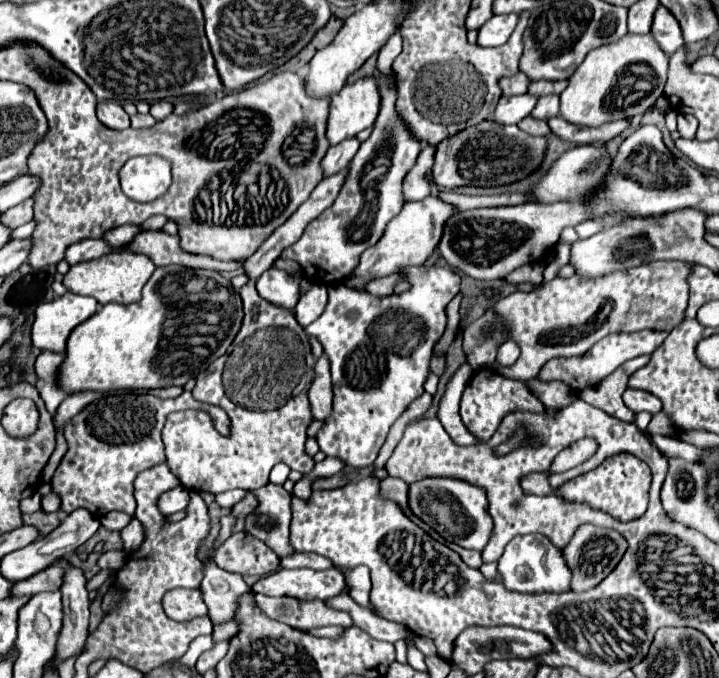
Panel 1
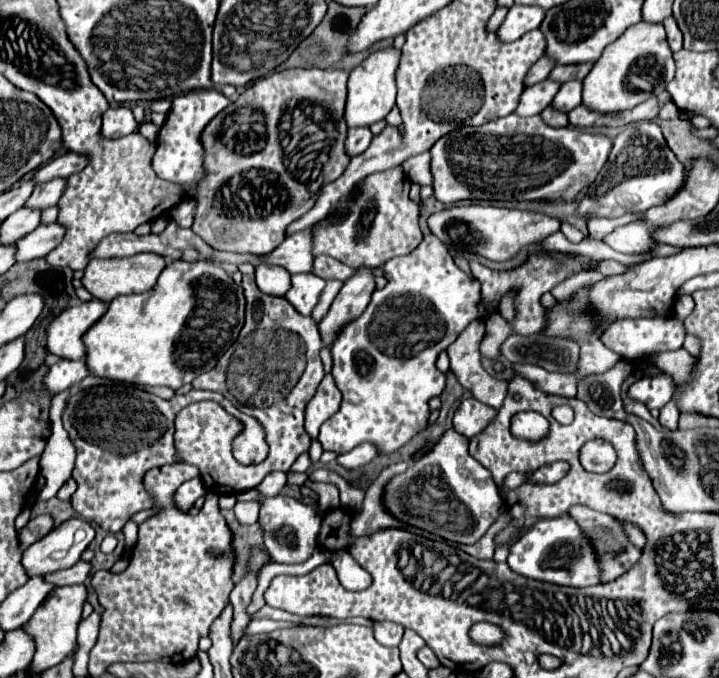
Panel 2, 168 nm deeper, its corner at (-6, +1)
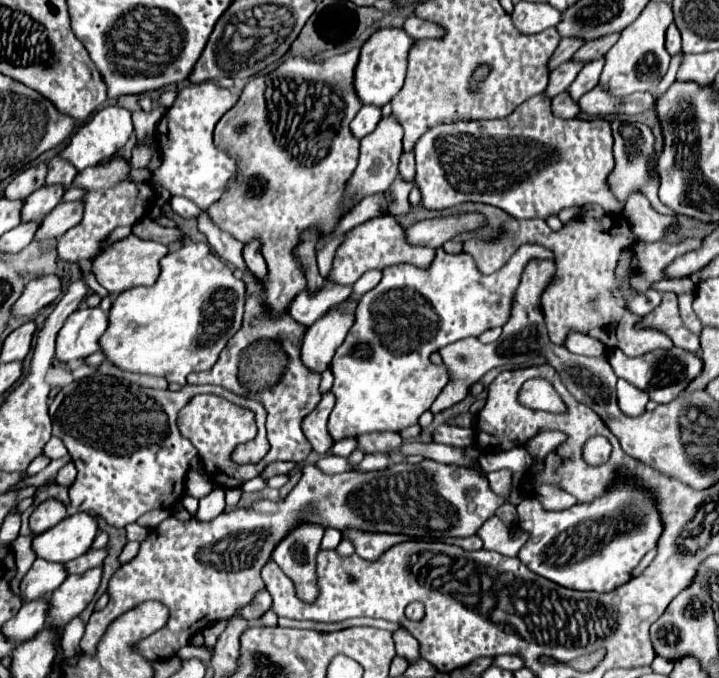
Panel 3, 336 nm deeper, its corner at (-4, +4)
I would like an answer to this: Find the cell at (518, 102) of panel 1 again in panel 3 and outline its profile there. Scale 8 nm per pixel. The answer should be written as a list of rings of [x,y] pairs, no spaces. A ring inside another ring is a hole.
[[[570,60],[570,62],[564,62],[562,66],[558,66],[556,70],[552,70],[544,94],[546,94],[548,98],[554,98],[554,96],[558,96],[560,92],[564,92],[564,90],[570,86],[570,82],[576,78],[576,74],[582,70],[582,66],[584,66],[584,64],[580,64],[580,62],[574,64],[574,62]]]

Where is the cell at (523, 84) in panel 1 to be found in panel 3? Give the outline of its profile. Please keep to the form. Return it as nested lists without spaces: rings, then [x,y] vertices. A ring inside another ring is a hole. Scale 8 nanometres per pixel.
[[[562,38],[560,44],[558,44],[558,48],[554,50],[554,54],[550,56],[548,68],[554,70],[554,68],[558,68],[560,64],[568,62],[568,60],[574,56],[574,52],[576,52],[582,44],[584,44],[584,40],[580,40],[580,38]]]

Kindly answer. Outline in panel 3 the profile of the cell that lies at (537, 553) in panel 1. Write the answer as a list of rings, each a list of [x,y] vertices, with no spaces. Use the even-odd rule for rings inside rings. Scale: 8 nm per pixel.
[[[618,480],[606,496],[596,498],[592,504],[576,504],[562,512],[544,510],[536,498],[524,498],[518,504],[518,518],[520,528],[530,534],[518,552],[520,562],[534,574],[572,590],[610,592],[624,584],[630,580],[630,570],[648,550],[656,548],[662,534],[660,514],[650,496],[626,486],[626,480],[624,484]]]

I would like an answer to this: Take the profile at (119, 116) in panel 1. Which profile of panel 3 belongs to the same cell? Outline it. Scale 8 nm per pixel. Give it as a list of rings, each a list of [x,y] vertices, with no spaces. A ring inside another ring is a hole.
[[[106,106],[102,110],[98,110],[84,126],[80,126],[68,146],[60,152],[60,156],[64,160],[70,160],[70,164],[76,168],[76,170],[84,170],[88,166],[96,166],[100,164],[102,160],[108,160],[110,156],[114,156],[124,144],[126,140],[130,138],[134,126],[132,126],[132,118],[130,118],[130,112],[122,106]]]

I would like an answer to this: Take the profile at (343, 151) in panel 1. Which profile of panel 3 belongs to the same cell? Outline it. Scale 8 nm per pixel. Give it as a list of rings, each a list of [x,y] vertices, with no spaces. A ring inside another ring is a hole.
[[[362,106],[360,112],[356,114],[356,118],[350,122],[350,130],[352,130],[354,138],[362,140],[370,132],[374,132],[378,120],[380,120],[380,110],[378,108],[374,108],[374,106]]]

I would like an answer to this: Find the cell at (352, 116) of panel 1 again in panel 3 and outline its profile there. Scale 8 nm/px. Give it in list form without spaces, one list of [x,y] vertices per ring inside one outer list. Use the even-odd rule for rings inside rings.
[[[402,28],[378,30],[368,38],[368,42],[360,50],[358,66],[354,70],[354,90],[362,106],[374,104],[376,108],[382,108],[392,100],[392,96],[400,92],[406,78],[406,54],[412,44],[414,38],[410,38]]]

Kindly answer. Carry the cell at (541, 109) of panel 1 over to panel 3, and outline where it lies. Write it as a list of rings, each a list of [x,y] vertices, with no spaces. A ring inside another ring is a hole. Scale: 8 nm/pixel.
[[[598,58],[598,60],[594,60],[594,62],[588,62],[588,64],[582,68],[582,72],[574,78],[574,84],[570,84],[570,88],[568,88],[572,100],[578,102],[586,92],[590,92],[590,90],[598,84],[602,66],[604,66],[604,58]]]

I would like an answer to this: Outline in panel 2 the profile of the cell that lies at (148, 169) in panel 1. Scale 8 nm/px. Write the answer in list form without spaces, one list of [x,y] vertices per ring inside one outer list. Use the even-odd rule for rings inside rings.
[[[196,89],[182,95],[176,95],[172,101],[172,109],[160,127],[156,139],[156,153],[152,157],[152,169],[164,181],[181,185],[191,195],[196,193],[196,184],[205,176],[203,168],[204,150],[200,135],[204,127],[210,123],[214,115],[226,109],[232,101],[226,99],[216,89]]]

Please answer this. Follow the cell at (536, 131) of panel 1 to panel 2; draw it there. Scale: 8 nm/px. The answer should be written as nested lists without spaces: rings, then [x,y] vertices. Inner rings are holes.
[[[546,107],[540,115],[552,127],[564,127],[564,125],[568,125],[568,115],[562,113],[562,111],[556,111],[554,107]]]

